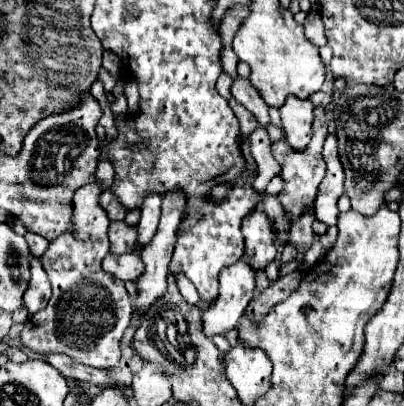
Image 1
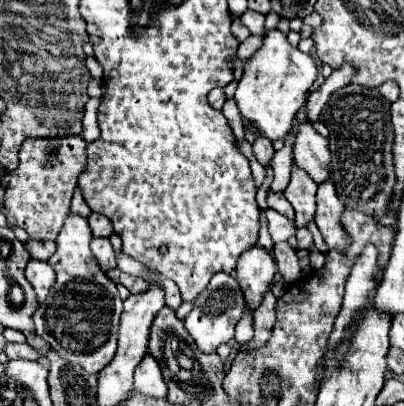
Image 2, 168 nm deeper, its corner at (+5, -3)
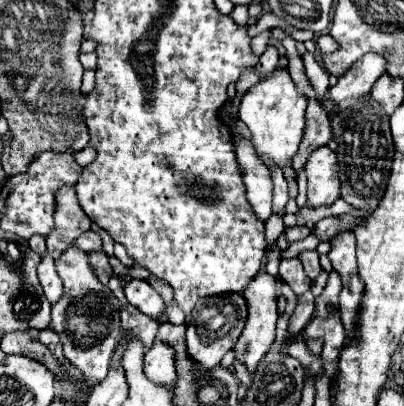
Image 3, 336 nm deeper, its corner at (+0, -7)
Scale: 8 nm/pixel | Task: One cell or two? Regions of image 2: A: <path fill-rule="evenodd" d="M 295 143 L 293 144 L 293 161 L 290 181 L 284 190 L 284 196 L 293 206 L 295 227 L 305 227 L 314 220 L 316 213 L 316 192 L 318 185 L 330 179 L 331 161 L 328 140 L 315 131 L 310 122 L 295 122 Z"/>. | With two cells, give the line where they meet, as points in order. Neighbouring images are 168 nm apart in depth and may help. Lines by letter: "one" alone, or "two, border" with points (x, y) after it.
A: two, border (294, 162), (306, 173), (318, 184)

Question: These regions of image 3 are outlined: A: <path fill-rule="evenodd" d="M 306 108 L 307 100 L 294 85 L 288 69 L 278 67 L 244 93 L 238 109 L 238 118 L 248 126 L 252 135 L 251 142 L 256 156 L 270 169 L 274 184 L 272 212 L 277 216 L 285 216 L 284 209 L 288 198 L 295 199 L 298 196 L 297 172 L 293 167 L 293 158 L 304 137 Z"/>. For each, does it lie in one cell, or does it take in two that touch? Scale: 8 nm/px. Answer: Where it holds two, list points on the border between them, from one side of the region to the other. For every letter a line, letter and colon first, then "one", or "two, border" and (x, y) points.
A: two, border (269, 167), (276, 166), (279, 169), (286, 182), (289, 196)

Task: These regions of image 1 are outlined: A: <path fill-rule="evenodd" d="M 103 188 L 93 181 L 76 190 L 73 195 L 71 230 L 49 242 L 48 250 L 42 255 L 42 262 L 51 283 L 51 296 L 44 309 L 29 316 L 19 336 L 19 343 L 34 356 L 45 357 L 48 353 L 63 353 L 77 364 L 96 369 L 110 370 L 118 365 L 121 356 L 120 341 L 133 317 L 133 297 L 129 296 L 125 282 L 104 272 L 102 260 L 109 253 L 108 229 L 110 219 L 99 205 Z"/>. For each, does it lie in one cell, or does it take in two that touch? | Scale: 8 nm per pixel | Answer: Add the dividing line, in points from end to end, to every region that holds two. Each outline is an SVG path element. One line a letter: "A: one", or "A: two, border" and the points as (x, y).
A: one

